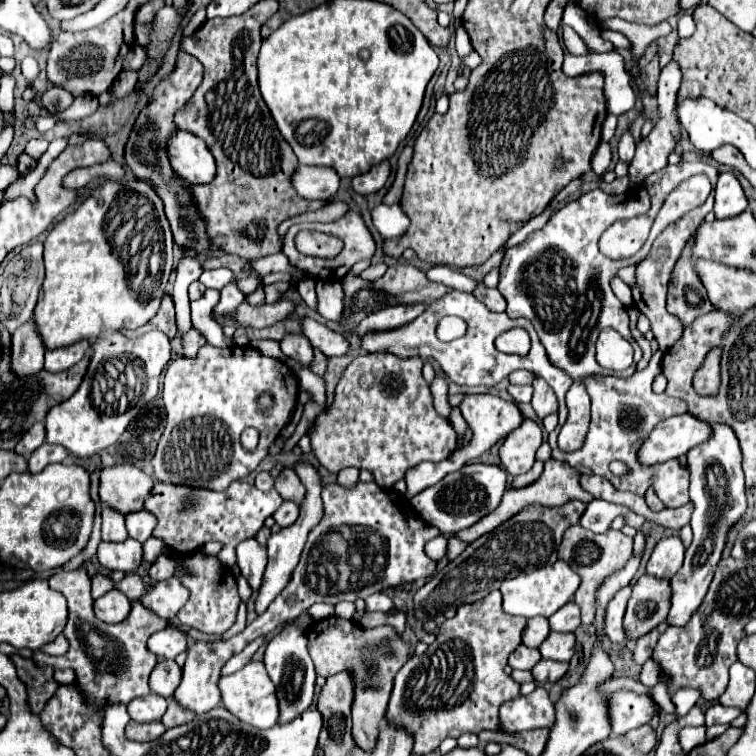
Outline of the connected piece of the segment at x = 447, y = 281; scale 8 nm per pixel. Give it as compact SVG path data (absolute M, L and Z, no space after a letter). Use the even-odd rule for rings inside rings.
M442 265L432 267L426 275L428 275L430 281L442 283L442 285L446 285L446 287L452 287L452 289L456 289L456 291L464 291L464 293L472 293L472 291L476 289L476 285L478 285L476 279L466 277L466 275L462 275L460 271L454 271L454 269L450 269L450 267L442 267Z

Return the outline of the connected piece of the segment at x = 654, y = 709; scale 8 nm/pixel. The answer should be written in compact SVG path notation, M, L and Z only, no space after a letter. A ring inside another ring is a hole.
M616 691L610 697L612 735L624 735L632 729L648 725L658 713L660 707L650 697L632 691Z

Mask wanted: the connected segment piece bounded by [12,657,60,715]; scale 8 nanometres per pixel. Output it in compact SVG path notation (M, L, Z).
M12 657L12 661L16 663L20 681L26 685L30 711L32 711L34 715L40 715L42 709L44 709L44 705L48 703L48 699L50 699L50 697L56 693L56 689L60 687L60 683L54 681L50 667L38 669L32 659L22 659L22 657Z

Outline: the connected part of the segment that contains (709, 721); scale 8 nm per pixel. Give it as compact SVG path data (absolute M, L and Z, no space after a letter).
M714 703L708 707L706 711L706 725L716 725L716 723L730 723L732 719L736 719L742 711L736 709L736 707L726 707L726 705L720 705L720 703Z

